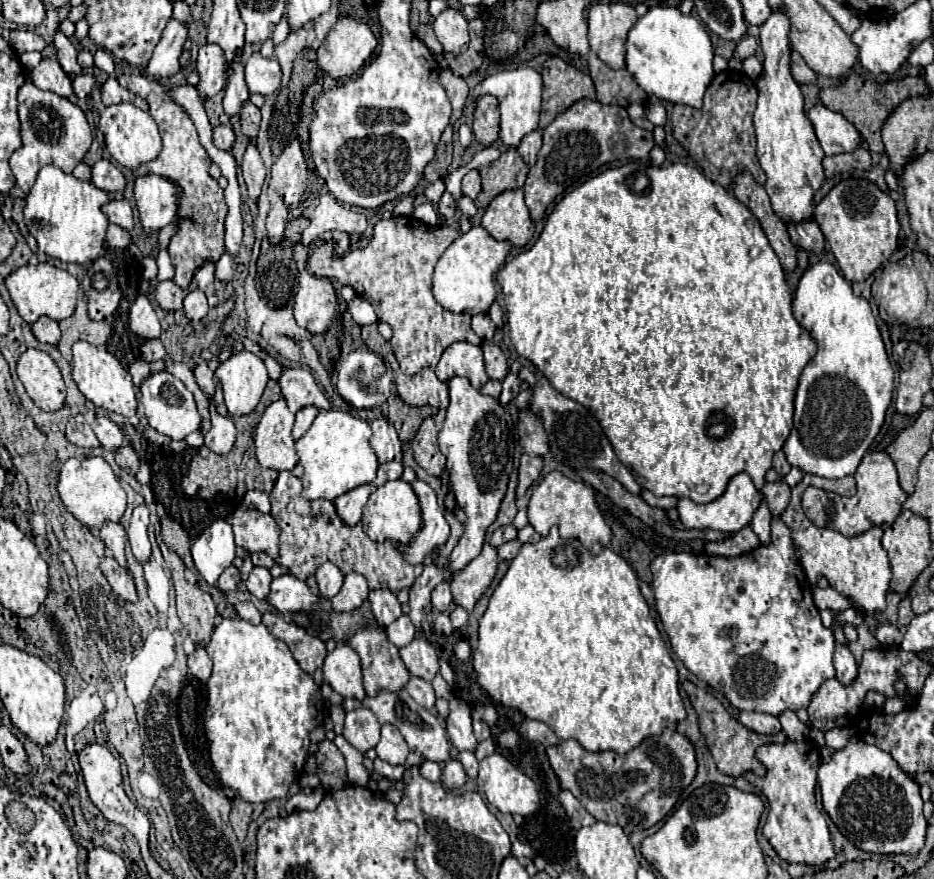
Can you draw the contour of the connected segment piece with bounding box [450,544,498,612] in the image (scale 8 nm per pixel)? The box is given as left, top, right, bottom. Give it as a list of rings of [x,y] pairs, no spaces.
[[[484,544],[482,554],[474,558],[466,568],[458,570],[450,582],[454,604],[462,606],[466,612],[472,612],[478,598],[488,590],[488,586],[494,580],[498,566],[496,548],[490,544]]]

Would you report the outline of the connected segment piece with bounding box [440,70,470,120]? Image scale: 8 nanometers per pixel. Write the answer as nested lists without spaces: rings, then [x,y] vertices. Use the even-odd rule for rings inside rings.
[[[450,70],[440,72],[440,84],[444,86],[444,90],[452,102],[452,120],[460,120],[468,92],[470,92],[468,84],[464,82],[464,78],[454,76]]]

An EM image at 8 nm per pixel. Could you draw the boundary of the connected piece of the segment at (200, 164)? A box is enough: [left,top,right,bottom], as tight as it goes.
[100,76,228,288]

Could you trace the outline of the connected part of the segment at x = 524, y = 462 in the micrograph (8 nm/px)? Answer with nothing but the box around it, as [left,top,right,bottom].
[516,454,542,496]

